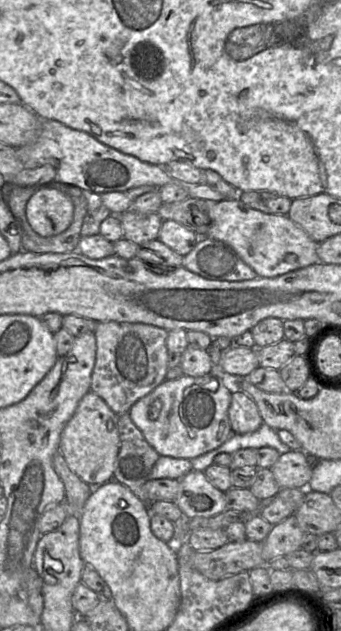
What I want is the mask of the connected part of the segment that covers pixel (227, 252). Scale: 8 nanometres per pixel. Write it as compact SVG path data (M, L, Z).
M199 237L195 247L184 256L182 265L212 280L243 281L258 277L230 245L210 237Z

